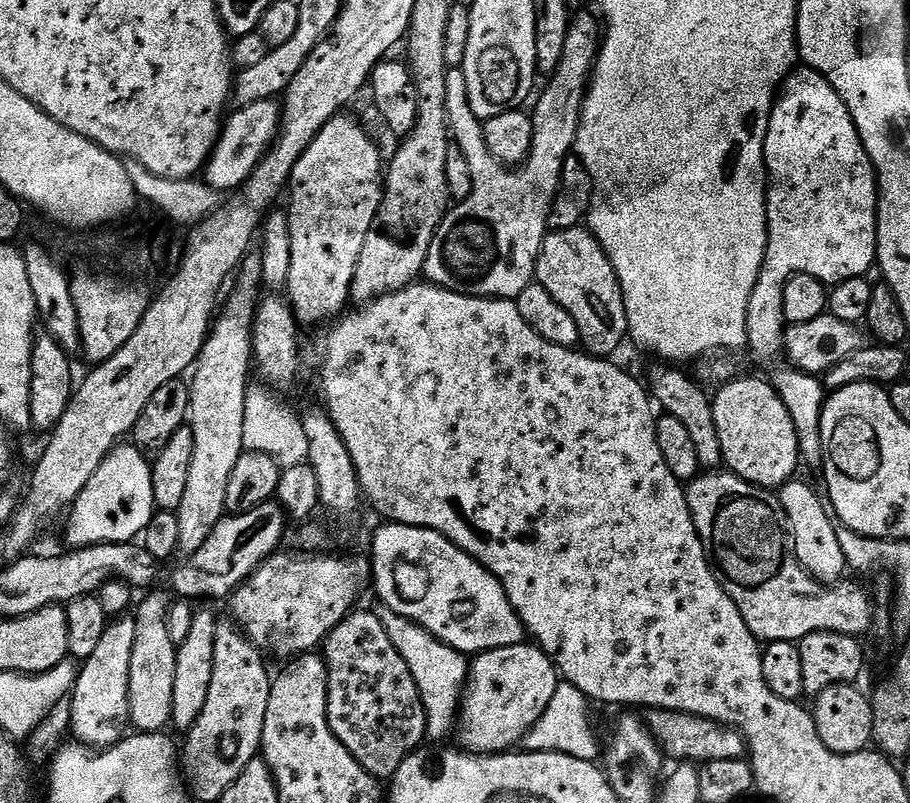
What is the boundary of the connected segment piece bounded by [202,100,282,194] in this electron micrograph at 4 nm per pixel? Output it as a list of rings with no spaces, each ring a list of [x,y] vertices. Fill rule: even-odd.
[[[276,100],[250,102],[245,108],[237,107],[236,113],[224,122],[220,133],[220,141],[212,151],[212,157],[202,173],[203,179],[213,190],[221,194],[235,193],[243,189],[252,171],[260,165],[264,155],[276,142],[280,130],[282,108]]]

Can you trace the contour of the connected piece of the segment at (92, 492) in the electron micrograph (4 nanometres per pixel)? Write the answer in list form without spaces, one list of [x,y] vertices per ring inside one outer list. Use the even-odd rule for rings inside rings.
[[[121,442],[112,449],[110,454],[94,470],[94,478],[86,482],[82,494],[76,503],[71,505],[68,516],[68,545],[69,549],[88,548],[91,544],[127,544],[135,541],[146,530],[152,513],[157,511],[152,489],[152,465],[149,457],[141,452],[131,442]]]

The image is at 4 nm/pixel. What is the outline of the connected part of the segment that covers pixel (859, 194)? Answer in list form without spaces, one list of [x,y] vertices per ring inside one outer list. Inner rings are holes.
[[[807,66],[797,67],[789,72],[788,77],[776,97],[776,102],[772,106],[770,114],[770,126],[766,134],[766,146],[764,147],[764,169],[768,172],[768,245],[764,255],[764,265],[758,274],[758,282],[754,282],[754,290],[750,294],[750,306],[746,306],[746,337],[747,351],[752,351],[760,360],[772,360],[776,355],[781,355],[784,346],[783,335],[776,336],[776,320],[782,317],[782,290],[784,283],[792,276],[798,274],[810,274],[810,278],[818,278],[825,284],[831,286],[841,284],[850,278],[859,276],[867,277],[868,271],[873,271],[876,264],[876,201],[878,199],[878,189],[876,187],[876,171],[870,162],[870,158],[864,149],[862,138],[852,121],[852,115],[847,106],[844,105],[843,98],[826,82],[826,78],[821,72]]]

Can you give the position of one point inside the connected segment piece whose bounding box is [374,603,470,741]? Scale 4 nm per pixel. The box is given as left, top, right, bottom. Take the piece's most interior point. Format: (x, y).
(440, 672)

